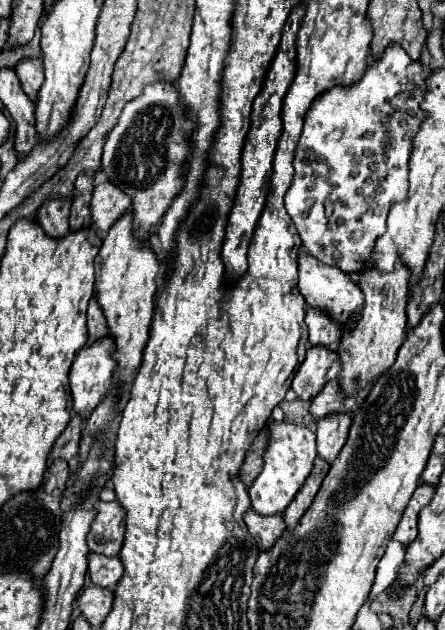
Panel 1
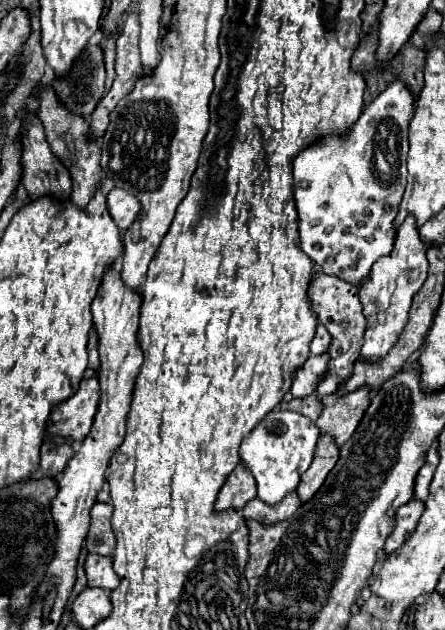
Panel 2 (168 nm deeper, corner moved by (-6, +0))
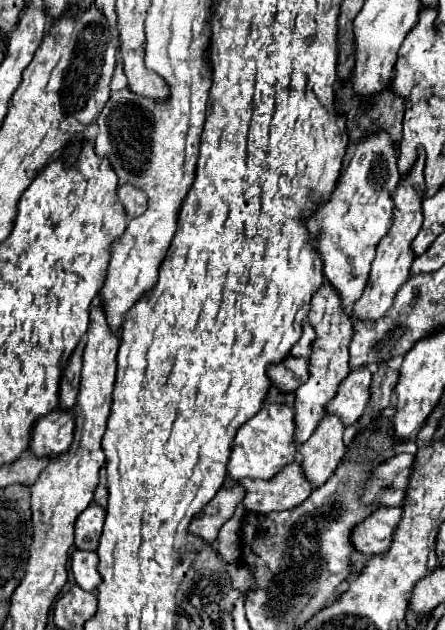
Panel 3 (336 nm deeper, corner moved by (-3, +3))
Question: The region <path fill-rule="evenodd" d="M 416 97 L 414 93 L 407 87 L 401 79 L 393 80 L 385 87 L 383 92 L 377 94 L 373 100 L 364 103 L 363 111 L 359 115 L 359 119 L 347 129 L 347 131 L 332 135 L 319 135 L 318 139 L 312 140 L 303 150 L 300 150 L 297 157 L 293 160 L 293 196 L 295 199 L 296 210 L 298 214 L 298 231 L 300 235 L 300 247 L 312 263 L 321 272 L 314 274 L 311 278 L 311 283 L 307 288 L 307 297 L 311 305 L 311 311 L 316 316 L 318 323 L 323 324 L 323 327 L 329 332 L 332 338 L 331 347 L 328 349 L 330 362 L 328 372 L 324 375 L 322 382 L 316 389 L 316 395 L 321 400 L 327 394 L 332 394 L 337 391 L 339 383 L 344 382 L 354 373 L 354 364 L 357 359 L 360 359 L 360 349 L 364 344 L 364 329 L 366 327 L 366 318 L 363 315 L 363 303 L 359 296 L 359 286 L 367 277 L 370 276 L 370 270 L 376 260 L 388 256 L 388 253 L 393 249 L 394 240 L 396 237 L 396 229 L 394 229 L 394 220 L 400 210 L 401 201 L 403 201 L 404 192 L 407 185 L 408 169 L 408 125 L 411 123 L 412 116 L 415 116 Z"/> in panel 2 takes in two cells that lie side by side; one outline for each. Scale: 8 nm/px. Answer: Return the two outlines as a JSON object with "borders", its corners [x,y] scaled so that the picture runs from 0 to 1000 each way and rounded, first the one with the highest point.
{"borders":[[[[901,125],[883,127],[838,159],[818,163],[807,189],[780,208],[717,214],[658,254],[658,311],[670,340],[674,392],[730,435],[809,454],[845,413],[872,406],[890,376],[885,349],[915,294],[917,198],[933,184],[935,154]]],[[[726,430],[712,432],[694,449],[690,471],[715,513],[726,514],[746,537],[744,551],[737,554],[742,567],[737,590],[710,617],[710,627],[721,635],[735,625],[753,624],[762,608],[773,606],[796,592],[798,573],[809,570],[809,554],[818,546],[822,505],[816,500],[807,454],[780,449],[780,446],[762,443],[762,438],[737,437]]]]}

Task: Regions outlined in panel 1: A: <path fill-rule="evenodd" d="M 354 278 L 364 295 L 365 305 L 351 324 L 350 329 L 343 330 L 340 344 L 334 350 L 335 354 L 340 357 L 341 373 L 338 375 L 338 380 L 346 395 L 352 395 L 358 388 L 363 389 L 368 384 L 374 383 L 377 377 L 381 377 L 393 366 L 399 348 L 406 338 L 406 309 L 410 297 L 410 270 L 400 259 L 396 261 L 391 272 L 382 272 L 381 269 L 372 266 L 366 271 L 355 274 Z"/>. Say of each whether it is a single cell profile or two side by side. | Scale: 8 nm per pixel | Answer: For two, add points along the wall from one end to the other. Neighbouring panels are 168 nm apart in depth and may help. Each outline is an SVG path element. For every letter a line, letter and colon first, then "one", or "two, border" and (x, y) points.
A: one

